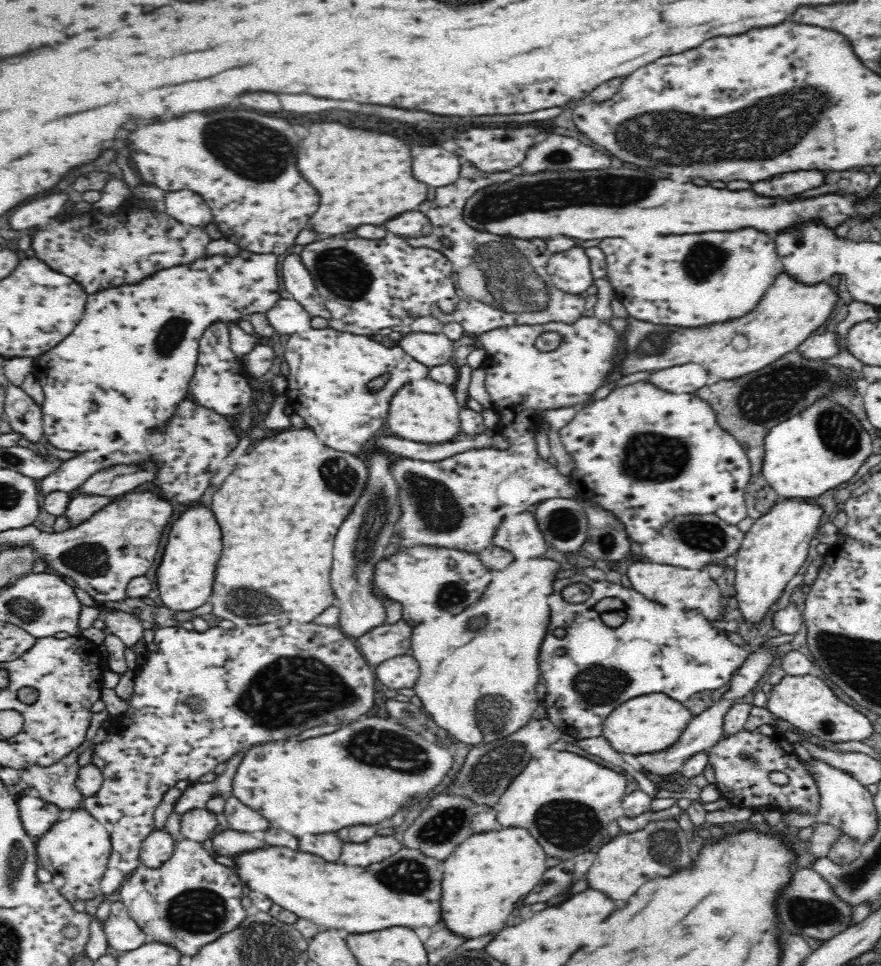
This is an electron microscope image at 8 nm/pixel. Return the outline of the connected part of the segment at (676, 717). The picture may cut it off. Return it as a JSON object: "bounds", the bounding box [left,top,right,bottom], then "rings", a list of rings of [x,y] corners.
{"bounds":[604,694,695,755],"rings":[[[666,694],[638,696],[636,700],[628,700],[628,704],[616,708],[604,720],[604,736],[622,753],[638,755],[657,753],[676,744],[694,716],[695,714],[690,712],[690,709],[684,708],[680,701],[672,700]]]}

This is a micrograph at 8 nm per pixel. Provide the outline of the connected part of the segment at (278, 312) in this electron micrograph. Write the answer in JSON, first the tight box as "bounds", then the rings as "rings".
{"bounds":[265,299,311,334],"rings":[[[280,299],[265,312],[268,324],[277,334],[294,334],[310,326],[311,314],[308,314],[294,299]]]}

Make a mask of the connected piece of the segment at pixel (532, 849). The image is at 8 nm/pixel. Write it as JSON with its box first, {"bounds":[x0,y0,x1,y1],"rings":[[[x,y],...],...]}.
{"bounds":[442,826,549,938],"rings":[[[514,826],[492,829],[492,832],[473,833],[464,840],[444,861],[442,911],[448,910],[448,914],[444,914],[444,920],[448,916],[448,922],[444,922],[443,926],[450,926],[458,934],[466,934],[470,938],[478,938],[485,934],[496,934],[498,938],[504,930],[513,928],[516,916],[512,916],[512,911],[529,892],[532,892],[543,878],[544,872],[549,870],[546,866],[548,856],[538,842],[526,828],[514,828]]]}

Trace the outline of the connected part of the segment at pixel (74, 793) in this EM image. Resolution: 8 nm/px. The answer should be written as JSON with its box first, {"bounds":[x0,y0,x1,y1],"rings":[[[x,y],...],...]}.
{"bounds":[19,747,82,813],"rings":[[[76,747],[50,766],[30,765],[19,770],[24,784],[35,788],[38,796],[56,804],[66,813],[82,805],[82,794],[75,785],[80,768],[80,750]]]}

